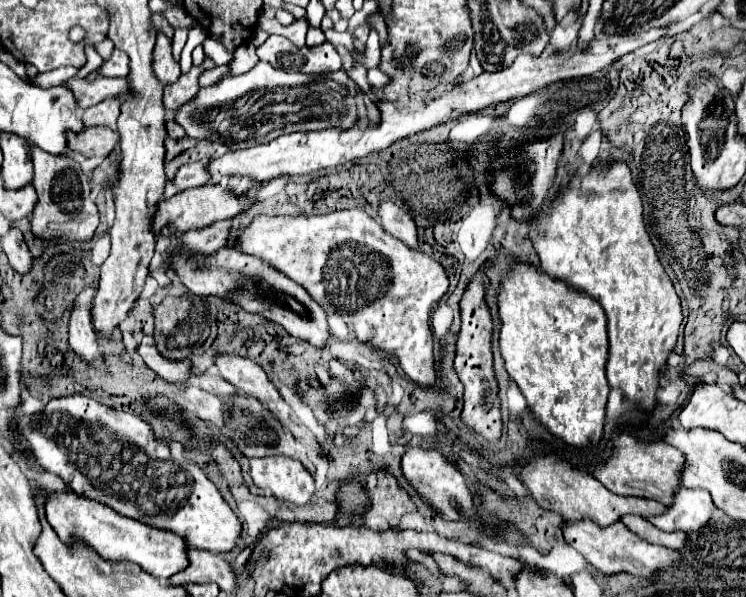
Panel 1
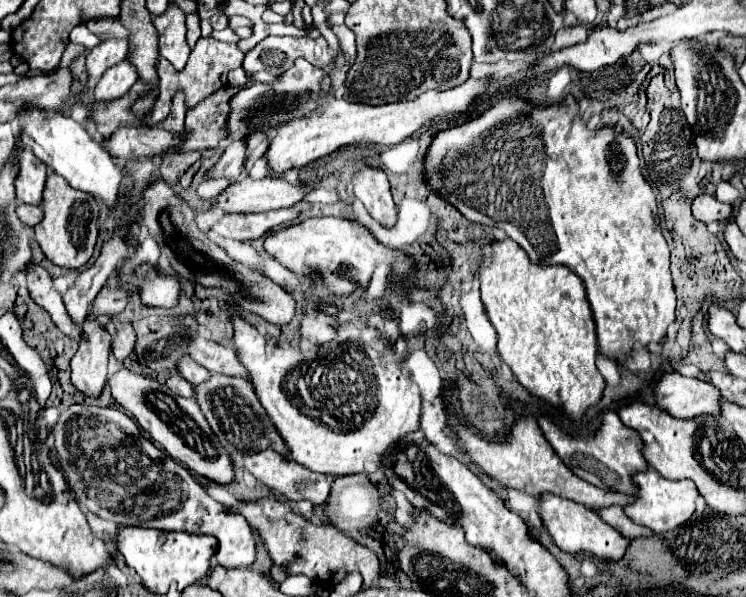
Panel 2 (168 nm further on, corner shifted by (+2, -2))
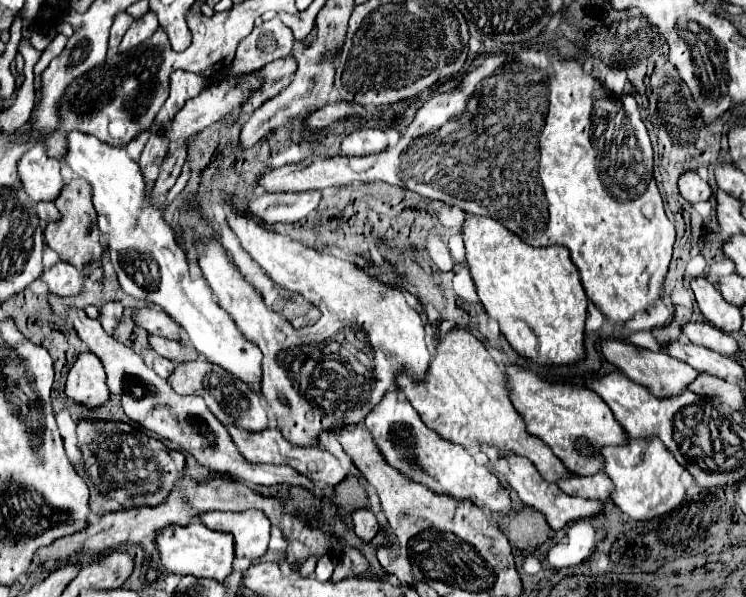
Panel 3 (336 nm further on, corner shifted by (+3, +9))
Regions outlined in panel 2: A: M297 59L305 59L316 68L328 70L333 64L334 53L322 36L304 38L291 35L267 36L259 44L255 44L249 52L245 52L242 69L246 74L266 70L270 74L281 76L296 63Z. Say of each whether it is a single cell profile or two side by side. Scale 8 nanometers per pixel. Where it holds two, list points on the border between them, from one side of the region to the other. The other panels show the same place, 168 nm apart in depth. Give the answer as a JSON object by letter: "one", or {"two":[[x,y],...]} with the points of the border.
{"A":"one"}

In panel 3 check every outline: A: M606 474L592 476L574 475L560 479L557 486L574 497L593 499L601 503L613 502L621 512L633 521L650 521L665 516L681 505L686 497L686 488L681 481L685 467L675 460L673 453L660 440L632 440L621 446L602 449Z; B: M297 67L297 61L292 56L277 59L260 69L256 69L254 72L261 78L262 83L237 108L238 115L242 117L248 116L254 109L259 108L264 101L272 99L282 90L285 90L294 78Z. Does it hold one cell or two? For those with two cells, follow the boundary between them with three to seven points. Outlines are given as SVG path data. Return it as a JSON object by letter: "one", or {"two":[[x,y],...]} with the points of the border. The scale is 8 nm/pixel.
{"A":{"two":[[606,474],[613,484],[612,500]]},"B":"one"}

